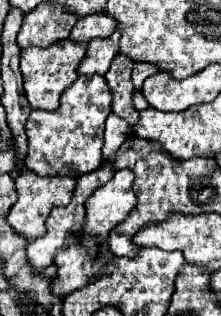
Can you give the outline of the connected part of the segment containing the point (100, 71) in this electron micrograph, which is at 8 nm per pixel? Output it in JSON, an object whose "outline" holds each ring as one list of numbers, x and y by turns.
{"outline":[[120,31,108,39,92,39,86,51,84,61,78,67,80,75,106,75,113,58,120,51]]}

